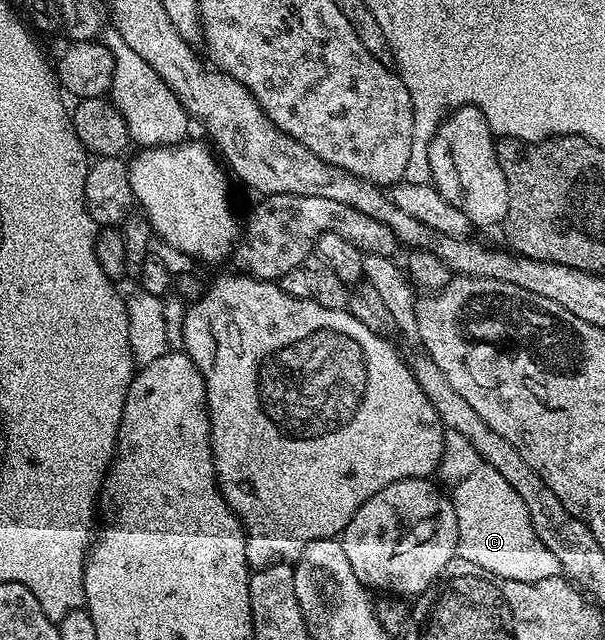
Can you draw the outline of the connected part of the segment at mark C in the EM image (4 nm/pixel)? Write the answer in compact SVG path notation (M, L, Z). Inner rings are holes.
M480 465L473 476L461 480L453 490L455 515L457 516L457 532L459 533L459 548L457 551L460 559L468 562L468 567L482 572L487 576L494 576L499 580L508 582L540 582L546 578L556 577L560 573L560 566L553 553L534 534L530 523L529 512L521 500L521 496L509 486L501 473L491 466Z

